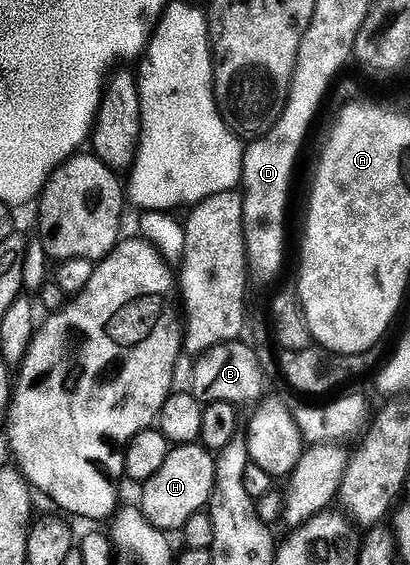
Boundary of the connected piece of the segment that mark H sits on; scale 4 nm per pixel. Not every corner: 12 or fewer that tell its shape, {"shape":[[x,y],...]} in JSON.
{"shape":[[171,446],[141,484],[141,518],[181,532],[207,510],[215,456]]}

